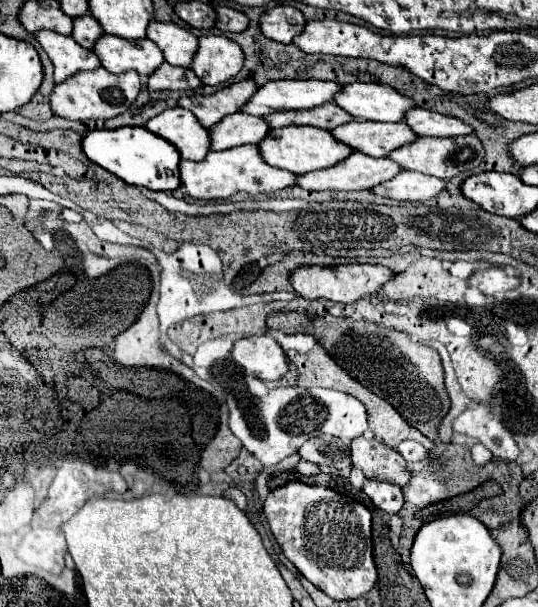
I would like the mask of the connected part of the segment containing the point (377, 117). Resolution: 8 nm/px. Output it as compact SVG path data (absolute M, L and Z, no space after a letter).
M353 82L341 86L339 94L333 98L355 120L375 120L375 122L401 122L405 112L415 104L397 94L391 86L383 84L363 84Z

